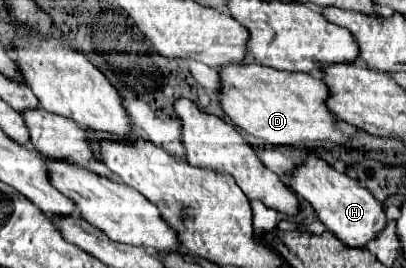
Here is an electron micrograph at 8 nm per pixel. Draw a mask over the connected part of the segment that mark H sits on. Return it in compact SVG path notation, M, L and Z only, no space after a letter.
M308 155L302 165L298 165L288 177L290 187L304 199L312 203L316 209L318 219L326 225L328 231L332 231L342 243L350 247L366 247L368 241L376 239L378 233L382 233L388 225L384 207L374 195L362 187L356 179L338 173L332 165L322 161L318 155Z

